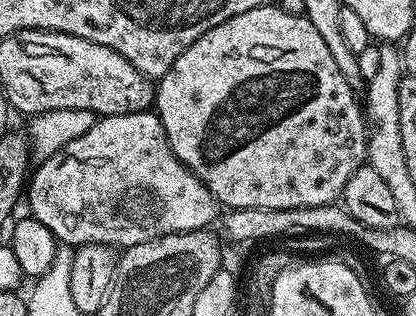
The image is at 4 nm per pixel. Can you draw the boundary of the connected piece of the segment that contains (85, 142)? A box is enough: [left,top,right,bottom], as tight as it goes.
[26,111,218,250]

